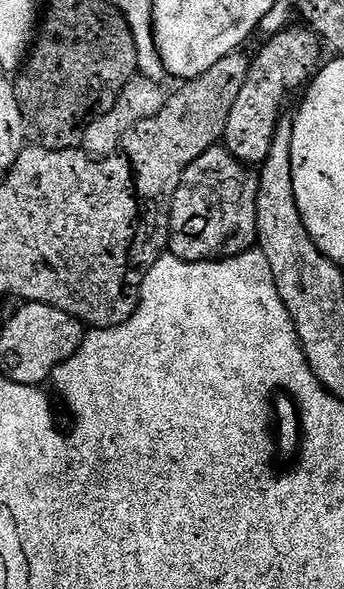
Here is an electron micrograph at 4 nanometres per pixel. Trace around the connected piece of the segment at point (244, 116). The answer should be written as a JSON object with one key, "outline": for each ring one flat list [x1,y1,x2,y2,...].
{"outline":[[289,27,271,34,267,38,268,42,261,47,260,54,251,58,246,84,234,102,222,138,224,148,246,166,259,167,264,164,266,155,270,155,270,145,274,143,280,118,285,112,284,104,288,101,288,92,299,85,307,86,314,71,319,70,322,64,320,38,311,27,303,28]]}

